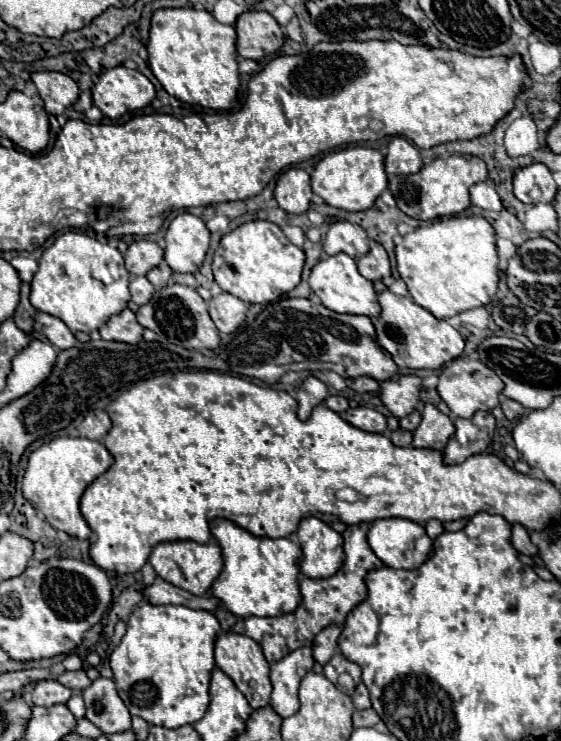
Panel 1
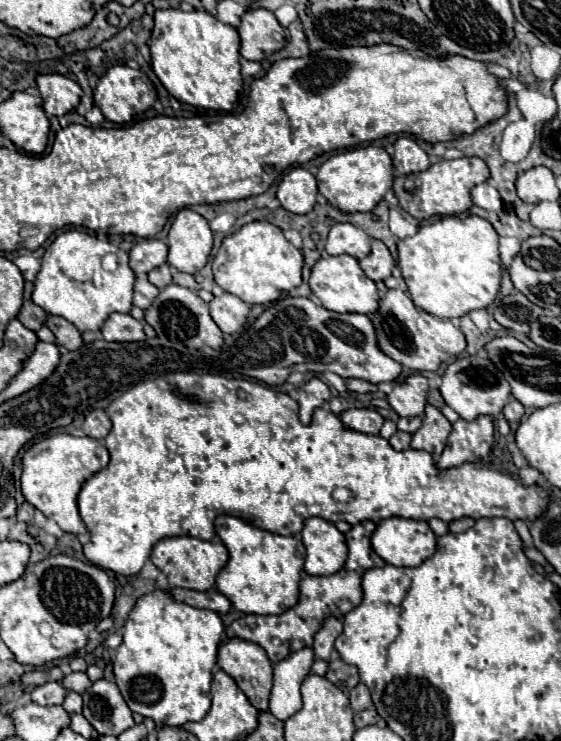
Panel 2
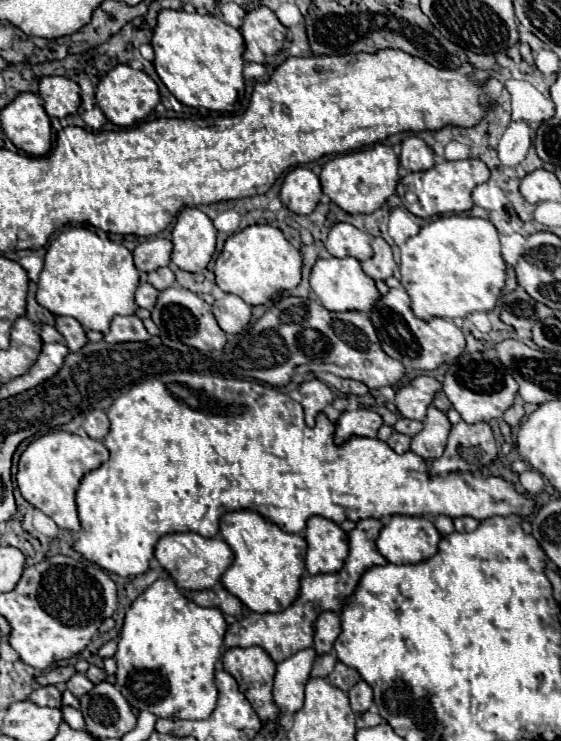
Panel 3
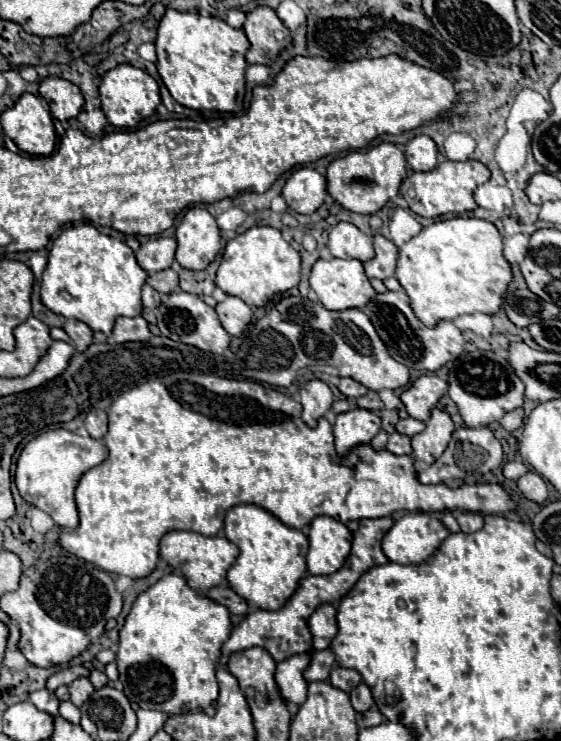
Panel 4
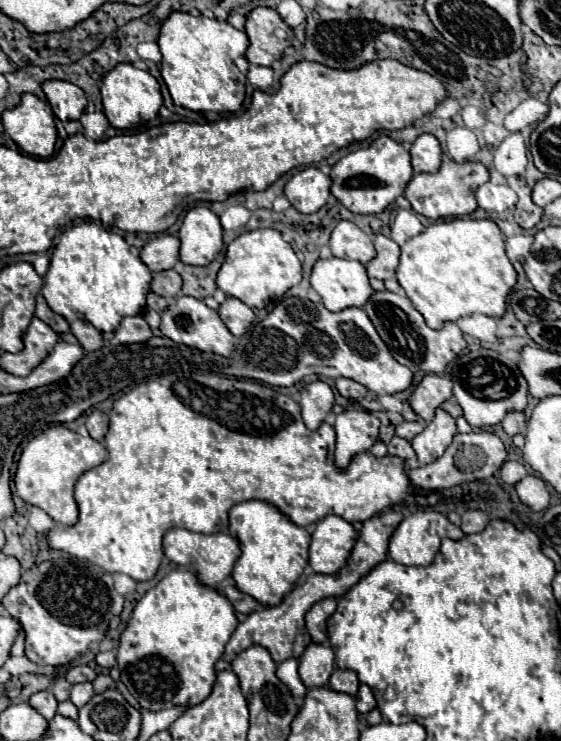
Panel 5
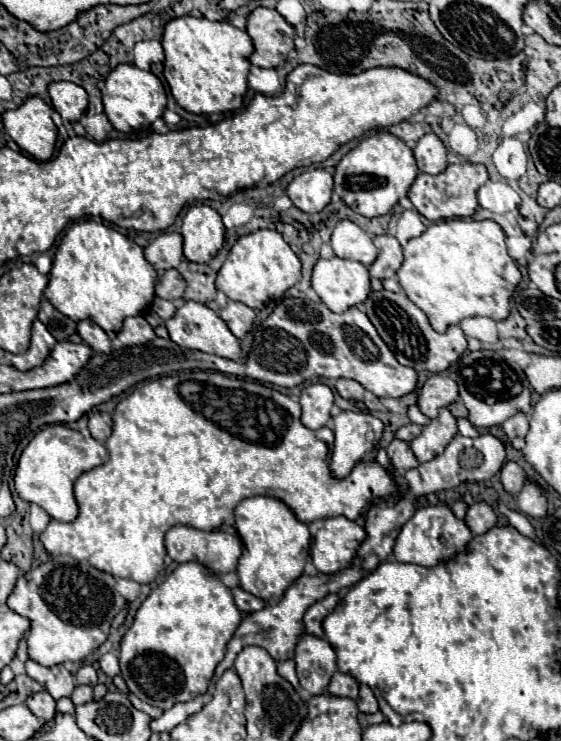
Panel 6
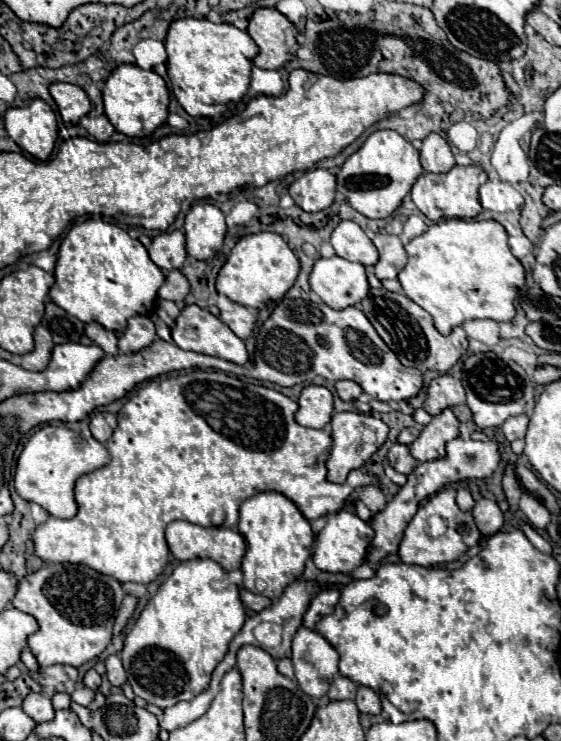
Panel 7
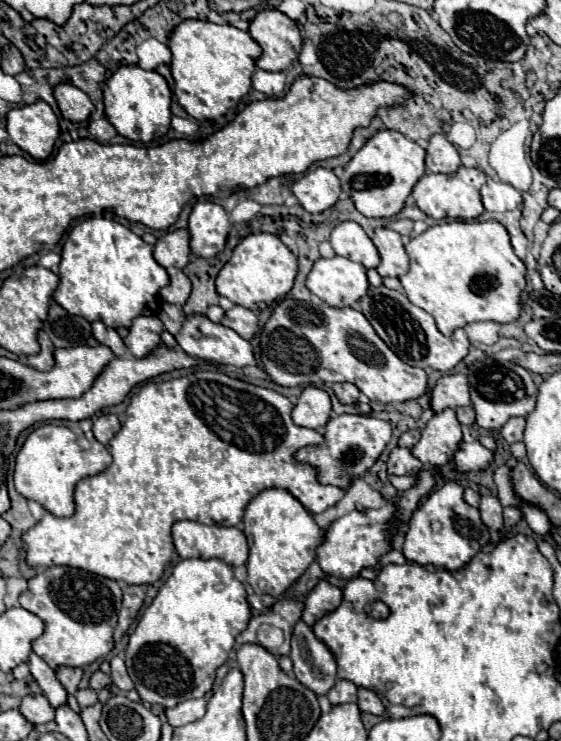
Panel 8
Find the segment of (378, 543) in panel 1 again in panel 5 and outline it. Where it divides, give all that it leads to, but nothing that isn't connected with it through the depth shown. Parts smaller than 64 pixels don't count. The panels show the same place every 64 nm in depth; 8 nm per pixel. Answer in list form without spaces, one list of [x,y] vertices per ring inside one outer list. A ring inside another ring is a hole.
[[[416,510],[414,514],[406,516],[398,524],[396,532],[392,534],[392,540],[388,540],[388,556],[394,562],[398,562],[398,564],[406,564],[406,566],[422,564],[422,566],[426,566],[426,564],[430,564],[434,560],[436,552],[440,550],[442,538],[454,538],[454,540],[458,540],[462,536],[464,536],[464,532],[460,528],[452,526],[444,514],[440,514],[436,510]],[[432,522],[436,522],[436,532],[434,534],[430,532],[432,530]]]

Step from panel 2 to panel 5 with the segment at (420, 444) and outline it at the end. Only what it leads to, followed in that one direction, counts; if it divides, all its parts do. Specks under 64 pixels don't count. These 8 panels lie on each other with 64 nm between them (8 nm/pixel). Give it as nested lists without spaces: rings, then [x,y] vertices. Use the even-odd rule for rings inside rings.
[[[438,408],[434,420],[424,428],[424,432],[420,432],[412,440],[412,448],[418,456],[418,462],[430,464],[436,458],[440,458],[444,454],[444,450],[448,448],[448,444],[452,442],[452,436],[456,432],[458,430],[456,430],[454,418],[448,412],[444,412],[442,408]]]

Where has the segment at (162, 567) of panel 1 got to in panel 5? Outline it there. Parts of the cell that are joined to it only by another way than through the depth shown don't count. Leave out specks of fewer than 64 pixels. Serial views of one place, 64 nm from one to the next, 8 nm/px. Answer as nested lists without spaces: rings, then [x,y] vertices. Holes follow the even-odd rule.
[[[172,528],[164,536],[164,554],[170,562],[178,564],[180,568],[192,568],[196,576],[200,576],[200,584],[208,584],[210,588],[216,588],[224,578],[230,576],[234,562],[240,556],[238,542],[230,534],[198,534],[184,528]]]

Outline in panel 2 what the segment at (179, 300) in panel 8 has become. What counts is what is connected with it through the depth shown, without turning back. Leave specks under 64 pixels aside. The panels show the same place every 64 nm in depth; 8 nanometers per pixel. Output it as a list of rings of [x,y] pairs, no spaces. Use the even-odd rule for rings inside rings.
[[[162,264],[158,268],[154,268],[152,272],[148,272],[148,280],[156,286],[156,288],[164,288],[168,284],[172,284],[172,274],[170,274],[170,266]]]

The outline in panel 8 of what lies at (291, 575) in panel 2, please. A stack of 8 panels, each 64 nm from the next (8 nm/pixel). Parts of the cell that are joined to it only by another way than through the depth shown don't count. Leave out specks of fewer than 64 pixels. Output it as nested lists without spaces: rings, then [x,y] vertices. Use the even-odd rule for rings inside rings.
[[[270,488],[260,492],[244,510],[242,532],[252,536],[252,546],[248,554],[248,584],[254,592],[270,594],[274,598],[282,596],[314,562],[316,546],[322,542],[322,528],[304,510],[304,506],[286,490]]]

